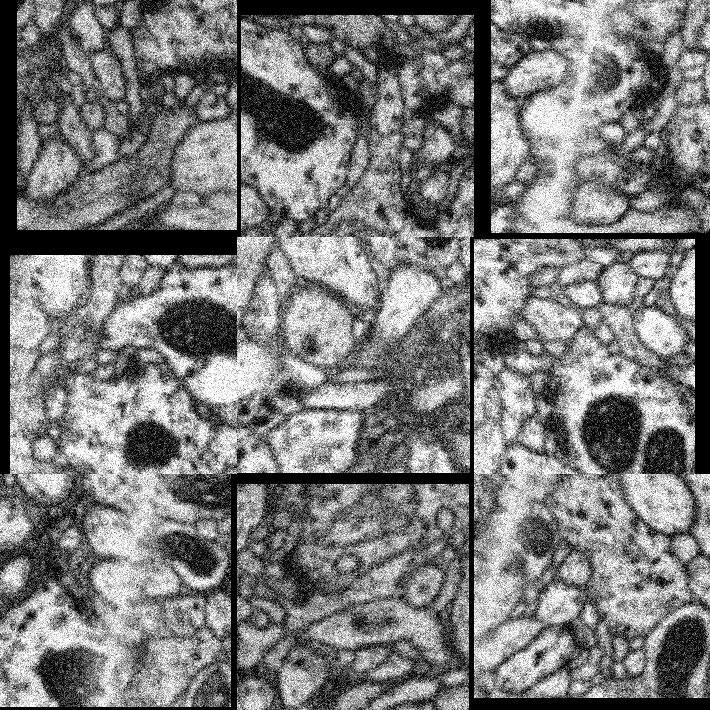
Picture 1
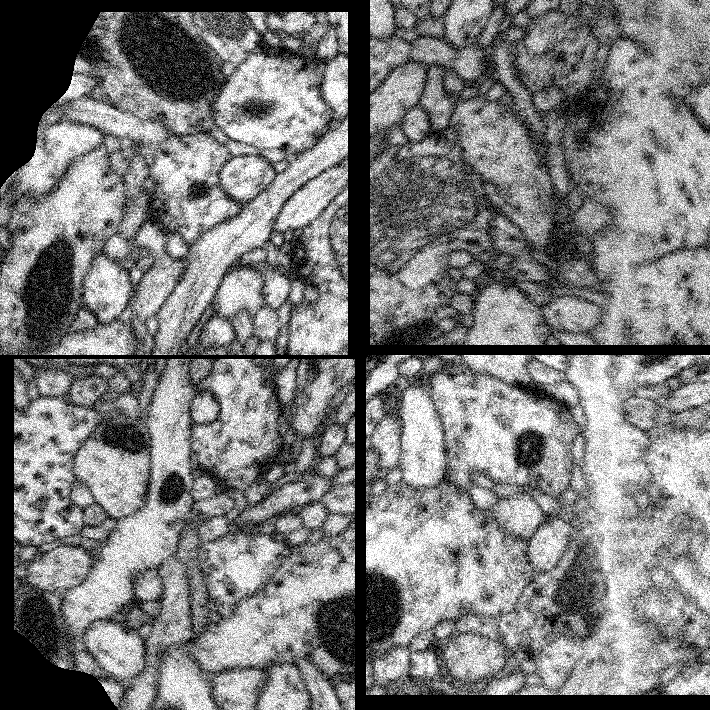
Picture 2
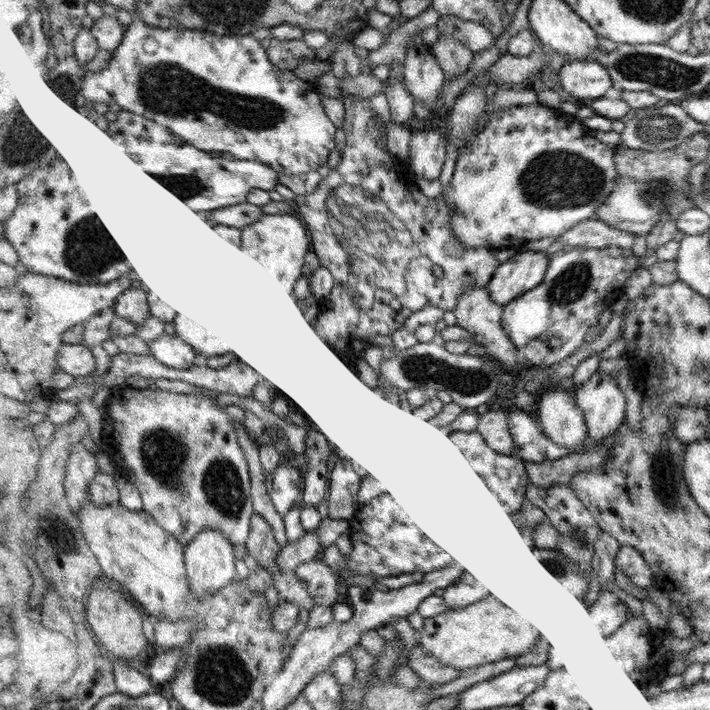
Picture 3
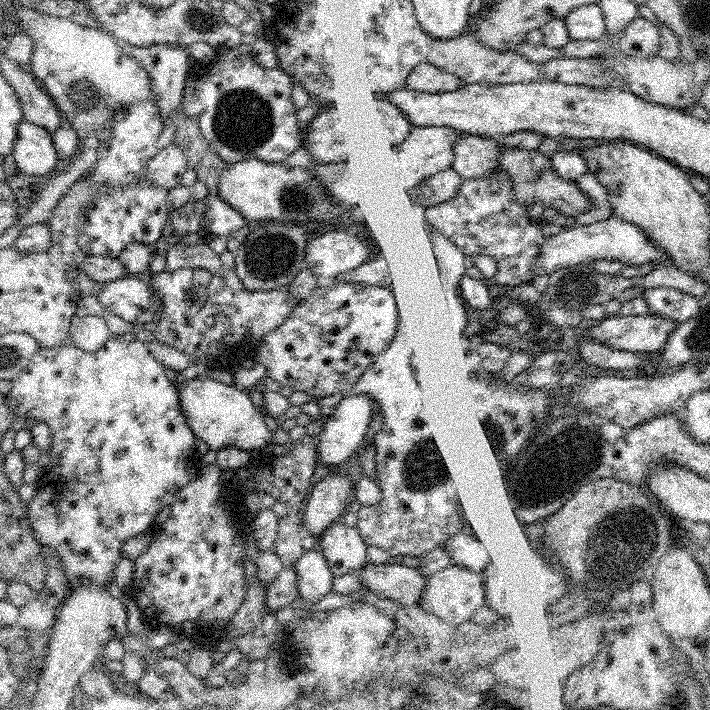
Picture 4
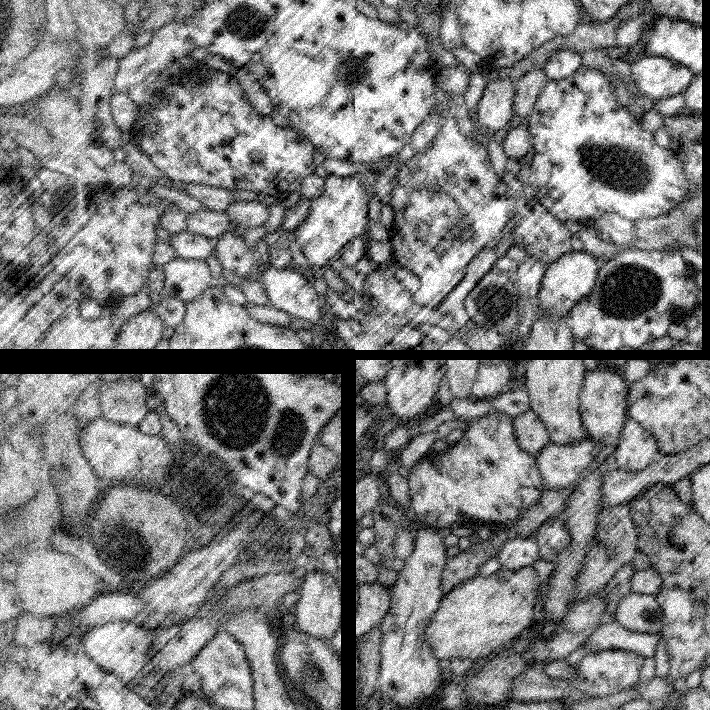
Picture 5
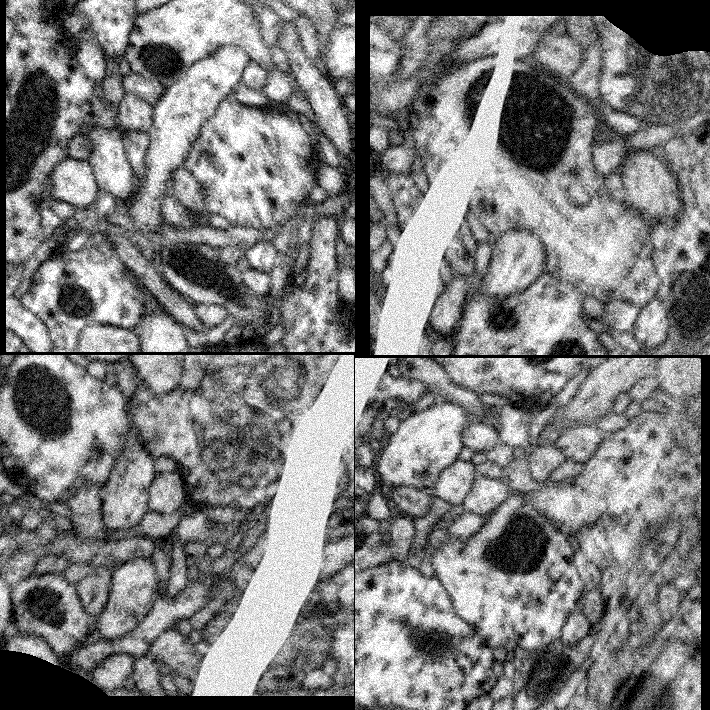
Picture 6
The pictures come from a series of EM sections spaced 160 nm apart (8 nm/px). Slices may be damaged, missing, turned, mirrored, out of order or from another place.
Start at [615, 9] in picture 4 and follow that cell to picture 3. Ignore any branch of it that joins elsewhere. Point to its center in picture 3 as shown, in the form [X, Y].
[508, 690]

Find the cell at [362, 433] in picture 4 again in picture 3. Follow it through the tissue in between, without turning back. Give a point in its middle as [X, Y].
[174, 351]

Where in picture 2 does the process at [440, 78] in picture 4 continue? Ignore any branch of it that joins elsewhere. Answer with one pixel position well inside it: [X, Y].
[105, 288]

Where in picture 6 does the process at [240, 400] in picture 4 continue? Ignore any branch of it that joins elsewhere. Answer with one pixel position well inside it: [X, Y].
[422, 444]

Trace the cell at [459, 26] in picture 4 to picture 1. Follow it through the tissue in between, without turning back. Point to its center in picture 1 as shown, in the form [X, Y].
[659, 494]

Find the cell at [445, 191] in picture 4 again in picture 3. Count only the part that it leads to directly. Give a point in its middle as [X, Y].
[496, 425]

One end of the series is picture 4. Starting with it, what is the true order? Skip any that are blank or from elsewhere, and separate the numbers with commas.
4, 5, 1, 3, 6, 2

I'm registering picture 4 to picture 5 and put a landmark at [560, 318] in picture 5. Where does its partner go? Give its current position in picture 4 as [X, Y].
[277, 183]

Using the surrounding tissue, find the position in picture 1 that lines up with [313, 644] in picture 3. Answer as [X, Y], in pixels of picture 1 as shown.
[93, 123]

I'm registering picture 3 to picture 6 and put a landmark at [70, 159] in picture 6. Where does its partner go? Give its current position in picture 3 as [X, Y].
[616, 429]

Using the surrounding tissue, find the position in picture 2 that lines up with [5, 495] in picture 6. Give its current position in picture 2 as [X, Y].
[303, 34]

